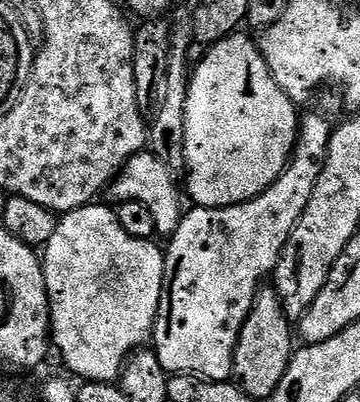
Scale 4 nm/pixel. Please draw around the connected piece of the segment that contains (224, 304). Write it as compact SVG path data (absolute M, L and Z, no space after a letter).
M310 112L301 117L298 126L298 143L285 172L268 186L256 198L231 208L191 207L183 215L180 226L169 237L170 249L165 249L166 269L162 283L162 297L158 307L158 317L154 323L152 350L160 358L160 366L168 374L201 376L203 380L229 381L234 375L234 351L240 330L248 318L258 296L258 289L263 287L262 280L273 273L282 257L282 251L290 241L296 222L304 214L308 201L312 199L312 190L324 170L328 154L328 142L335 125L322 112Z

